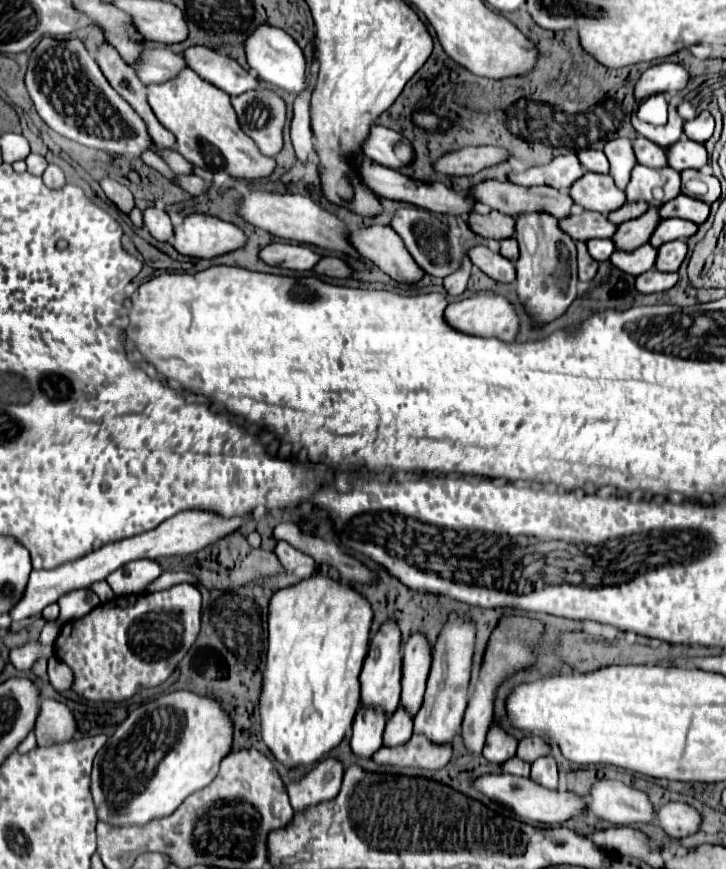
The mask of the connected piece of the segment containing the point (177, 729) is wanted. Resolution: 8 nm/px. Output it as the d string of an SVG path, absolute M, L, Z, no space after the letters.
M174 691L152 699L134 709L106 741L96 755L92 771L92 795L98 809L98 819L110 825L144 825L152 819L166 817L194 791L206 787L218 773L220 761L232 749L234 723L216 699L202 697L190 691Z

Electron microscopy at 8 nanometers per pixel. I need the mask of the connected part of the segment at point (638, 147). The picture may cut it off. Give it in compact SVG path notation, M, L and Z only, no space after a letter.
M642 135L634 139L634 153L636 153L636 159L638 159L640 165L654 167L654 169L668 165L666 149L664 147L658 147L656 143L652 143L650 139L646 139Z

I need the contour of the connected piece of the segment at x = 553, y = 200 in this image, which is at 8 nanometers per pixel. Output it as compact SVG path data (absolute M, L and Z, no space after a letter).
M482 181L474 185L468 195L490 209L498 209L500 213L512 215L518 219L518 211L548 211L556 219L564 219L570 215L572 199L566 193L560 193L552 187L520 187L514 183L500 181Z

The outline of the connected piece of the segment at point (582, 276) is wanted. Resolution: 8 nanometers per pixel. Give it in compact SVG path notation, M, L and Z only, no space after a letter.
M578 241L576 247L578 247L578 279L580 279L582 285L586 285L586 283L590 283L596 277L598 263L590 257L590 253L586 249L586 243Z

